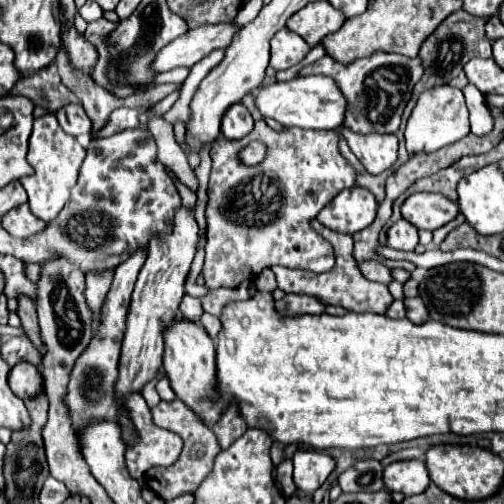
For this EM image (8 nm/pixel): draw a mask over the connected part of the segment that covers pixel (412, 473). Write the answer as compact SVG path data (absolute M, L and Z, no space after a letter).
M418 458L392 462L384 468L384 486L390 492L402 492L404 496L414 496L426 490L430 476L426 464Z

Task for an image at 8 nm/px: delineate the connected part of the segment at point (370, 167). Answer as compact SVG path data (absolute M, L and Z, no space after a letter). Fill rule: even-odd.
M342 130L342 134L348 140L350 150L370 174L380 174L392 168L398 160L398 138L394 134L360 136L350 130Z

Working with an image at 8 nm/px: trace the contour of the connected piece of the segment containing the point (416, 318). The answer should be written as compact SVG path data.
M406 298L404 304L406 304L406 310L408 310L406 316L408 316L410 322L424 324L430 318L428 316L428 310L426 310L426 306L424 306L424 302L420 298Z

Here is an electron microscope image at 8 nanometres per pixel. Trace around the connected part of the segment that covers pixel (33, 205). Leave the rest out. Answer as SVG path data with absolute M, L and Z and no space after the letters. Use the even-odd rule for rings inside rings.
M44 114L42 118L34 120L34 130L30 136L30 150L28 150L28 164L34 168L32 176L20 178L24 190L28 192L28 204L32 214L44 222L52 222L64 204L70 200L70 190L78 180L78 170L86 158L86 150L78 144L74 136L68 136L54 114Z

